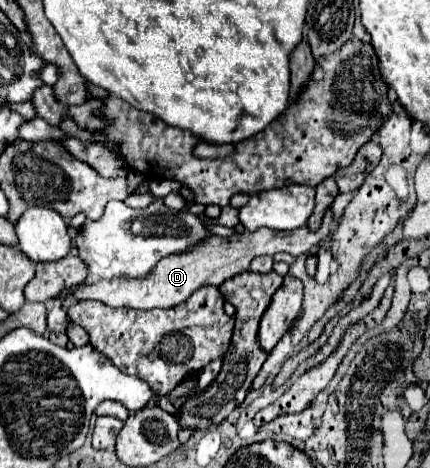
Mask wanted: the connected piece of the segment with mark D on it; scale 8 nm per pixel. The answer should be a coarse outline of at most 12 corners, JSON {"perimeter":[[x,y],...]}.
{"perimeter":[[264,227],[212,235],[168,255],[144,279],[102,279],[64,299],[132,309],[174,307],[220,287],[254,257],[308,253],[330,233]]}

